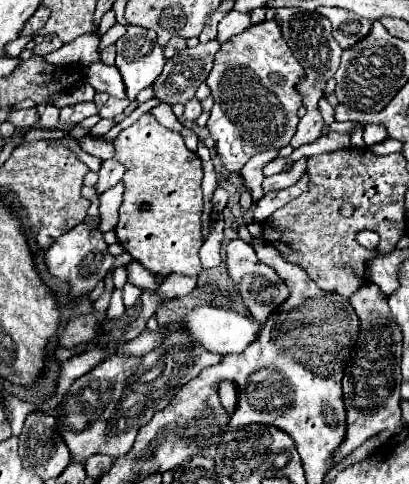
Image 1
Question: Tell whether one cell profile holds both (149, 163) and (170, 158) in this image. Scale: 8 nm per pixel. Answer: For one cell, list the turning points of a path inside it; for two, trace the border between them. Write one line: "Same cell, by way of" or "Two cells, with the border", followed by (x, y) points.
Same cell, by way of (159, 162)

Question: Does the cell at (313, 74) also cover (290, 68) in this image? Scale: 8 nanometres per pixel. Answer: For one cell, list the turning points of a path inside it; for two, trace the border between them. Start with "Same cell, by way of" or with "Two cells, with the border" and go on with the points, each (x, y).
Two cells, with the border (274, 20), (278, 22), (283, 38), (303, 69), (303, 75), (295, 86), (296, 91), (300, 94), (302, 106)

